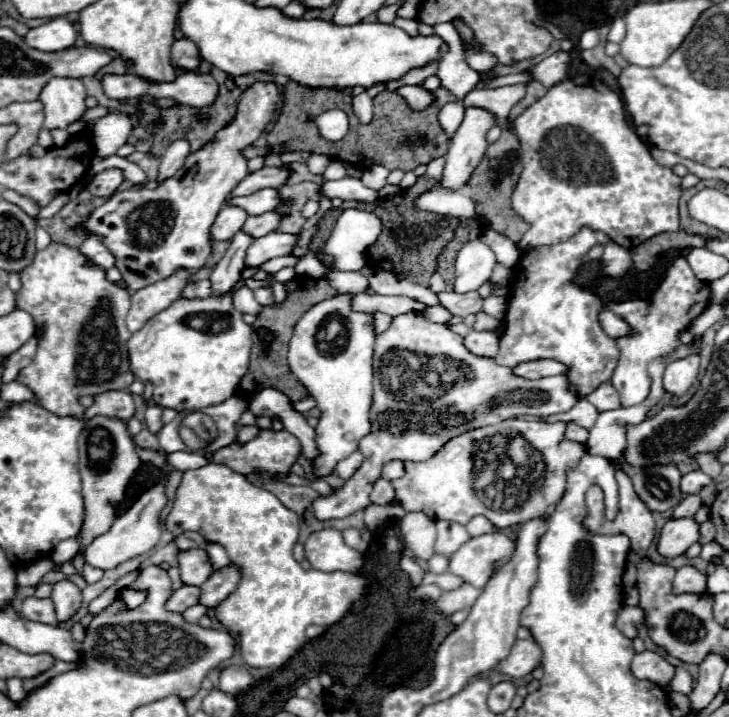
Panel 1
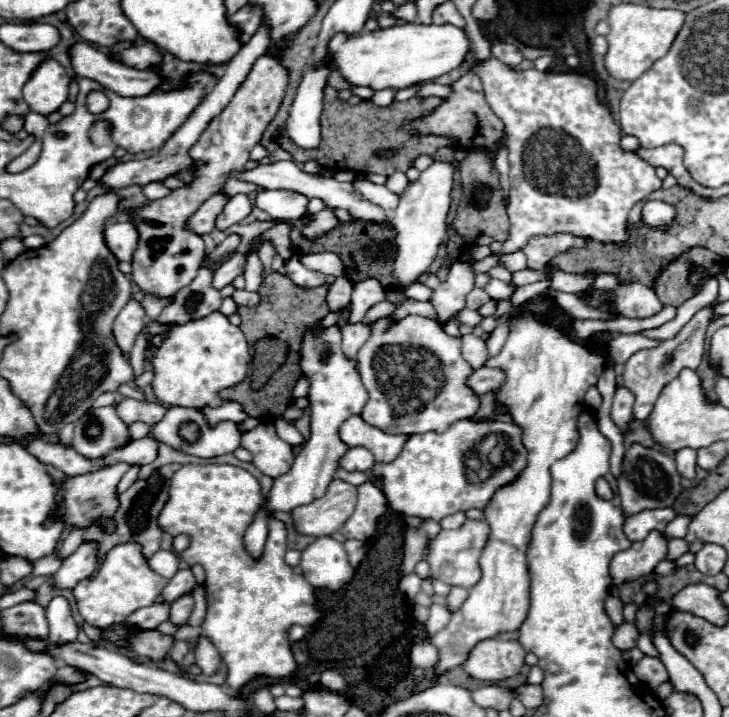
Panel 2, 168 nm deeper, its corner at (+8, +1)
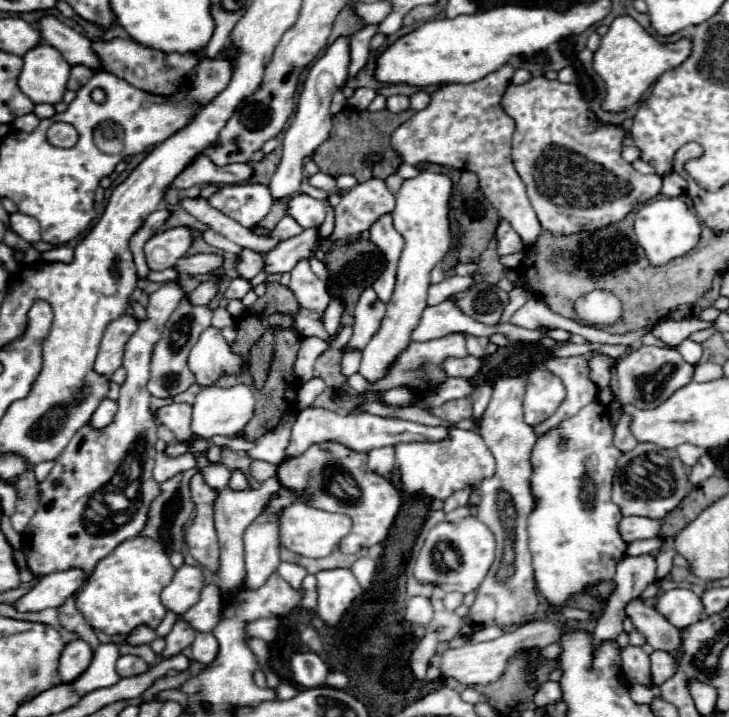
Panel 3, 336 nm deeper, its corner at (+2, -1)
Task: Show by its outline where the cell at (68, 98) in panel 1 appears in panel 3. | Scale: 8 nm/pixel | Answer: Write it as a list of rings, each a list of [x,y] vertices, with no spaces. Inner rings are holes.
[[[38,44],[24,56],[24,68],[18,78],[20,90],[34,102],[58,104],[64,98],[70,64],[48,44]]]

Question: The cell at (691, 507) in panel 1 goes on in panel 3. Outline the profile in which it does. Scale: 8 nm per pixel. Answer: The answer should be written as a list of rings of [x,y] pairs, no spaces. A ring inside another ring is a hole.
[[[628,516],[628,518],[622,518],[620,522],[620,532],[626,542],[656,538],[660,528],[662,528],[662,520],[654,522],[652,518],[642,518],[642,516]]]

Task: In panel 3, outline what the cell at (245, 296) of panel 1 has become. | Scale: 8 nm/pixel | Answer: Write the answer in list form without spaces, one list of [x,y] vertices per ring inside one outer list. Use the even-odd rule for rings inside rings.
[[[216,308],[214,310],[214,318],[212,318],[212,324],[216,328],[226,328],[226,326],[234,326],[234,318],[230,316],[230,312],[226,308]]]

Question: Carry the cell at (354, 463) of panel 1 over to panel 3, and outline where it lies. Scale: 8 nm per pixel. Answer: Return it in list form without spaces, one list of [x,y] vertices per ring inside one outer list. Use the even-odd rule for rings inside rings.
[[[384,446],[384,448],[376,448],[368,452],[366,470],[376,472],[380,476],[390,476],[392,468],[394,468],[394,448],[392,446]]]

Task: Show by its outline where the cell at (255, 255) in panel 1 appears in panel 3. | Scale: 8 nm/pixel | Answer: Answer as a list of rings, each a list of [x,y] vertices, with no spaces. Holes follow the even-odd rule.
[[[208,280],[208,282],[202,282],[196,290],[190,292],[190,298],[194,304],[210,304],[218,294],[218,282],[214,280]]]

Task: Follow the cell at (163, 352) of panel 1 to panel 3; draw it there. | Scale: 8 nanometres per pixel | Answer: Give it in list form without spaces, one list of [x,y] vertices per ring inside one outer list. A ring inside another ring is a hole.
[[[214,326],[200,334],[188,356],[188,366],[200,388],[214,386],[220,376],[242,376],[246,368],[244,358],[232,350],[222,330]]]

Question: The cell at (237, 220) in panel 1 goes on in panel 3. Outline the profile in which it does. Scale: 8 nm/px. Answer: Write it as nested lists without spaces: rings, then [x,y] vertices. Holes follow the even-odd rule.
[[[250,182],[222,186],[216,194],[208,198],[208,202],[246,228],[256,226],[270,212],[272,206],[270,190],[262,184]]]

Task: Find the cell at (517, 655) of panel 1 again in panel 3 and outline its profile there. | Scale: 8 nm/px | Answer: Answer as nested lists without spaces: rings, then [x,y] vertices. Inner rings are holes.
[[[534,620],[514,632],[508,632],[508,634],[502,634],[500,638],[496,640],[490,640],[490,642],[476,642],[476,644],[464,644],[462,648],[450,648],[444,652],[444,658],[442,658],[442,676],[450,676],[450,678],[456,678],[460,684],[466,684],[466,686],[472,686],[472,684],[490,684],[494,680],[498,680],[504,670],[506,670],[506,664],[510,662],[512,656],[516,654],[522,654],[522,650],[530,650],[530,646],[534,646],[534,650],[540,650],[548,644],[554,644],[558,642],[560,638],[560,632],[564,626],[570,626],[574,628],[576,622],[568,620],[568,622],[544,622],[544,620]]]

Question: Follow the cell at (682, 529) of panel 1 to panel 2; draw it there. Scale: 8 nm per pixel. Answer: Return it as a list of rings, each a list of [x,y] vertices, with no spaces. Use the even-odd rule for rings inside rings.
[[[650,532],[644,540],[634,542],[628,550],[610,560],[610,578],[614,586],[648,576],[654,566],[666,558],[668,540],[660,532]]]

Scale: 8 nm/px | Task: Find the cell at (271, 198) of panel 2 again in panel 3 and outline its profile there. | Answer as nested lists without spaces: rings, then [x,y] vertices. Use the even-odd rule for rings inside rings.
[[[296,194],[286,202],[286,214],[292,216],[302,228],[312,228],[316,222],[324,222],[326,206],[320,200],[310,198],[308,194]]]

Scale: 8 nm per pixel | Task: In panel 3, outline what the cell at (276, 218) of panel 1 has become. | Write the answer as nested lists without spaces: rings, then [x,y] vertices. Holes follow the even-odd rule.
[[[196,254],[196,256],[184,256],[176,262],[176,270],[180,274],[208,274],[220,268],[224,258],[220,254]]]

